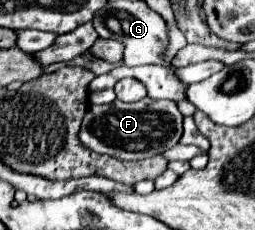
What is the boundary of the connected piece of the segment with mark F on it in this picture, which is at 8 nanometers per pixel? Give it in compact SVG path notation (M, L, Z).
M143 97L135 103L113 101L109 105L89 105L81 129L79 141L83 147L95 153L107 153L115 159L137 161L163 153L165 149L179 143L183 133L183 115L173 101L155 101Z

